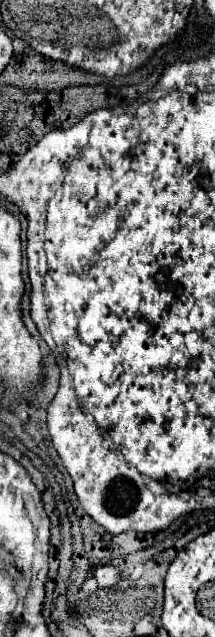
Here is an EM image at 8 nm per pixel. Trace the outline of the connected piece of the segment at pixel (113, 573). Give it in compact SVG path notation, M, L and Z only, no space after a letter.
M99 566L95 570L95 578L101 588L113 588L119 582L119 570L113 566Z

